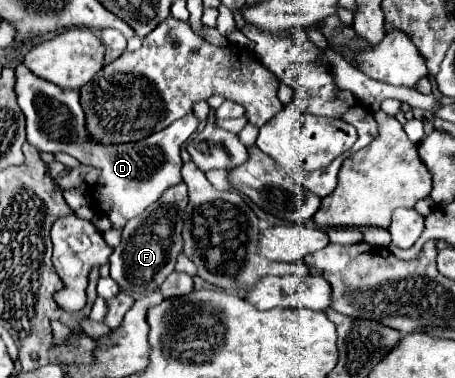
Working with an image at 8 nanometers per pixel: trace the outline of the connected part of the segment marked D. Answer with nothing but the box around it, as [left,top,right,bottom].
[16,64,198,228]

